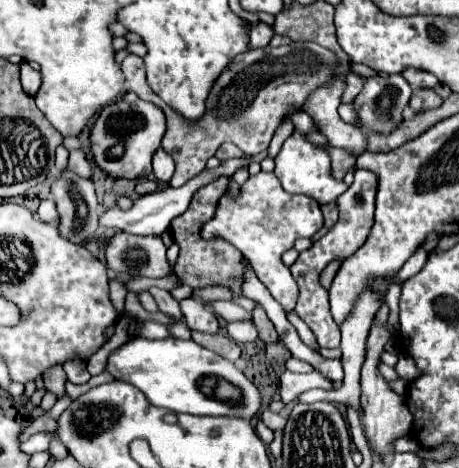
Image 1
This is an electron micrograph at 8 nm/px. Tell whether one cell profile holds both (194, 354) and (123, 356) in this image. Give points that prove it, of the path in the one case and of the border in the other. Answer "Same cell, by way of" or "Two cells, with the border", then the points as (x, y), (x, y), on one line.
Same cell, by way of (159, 352)

